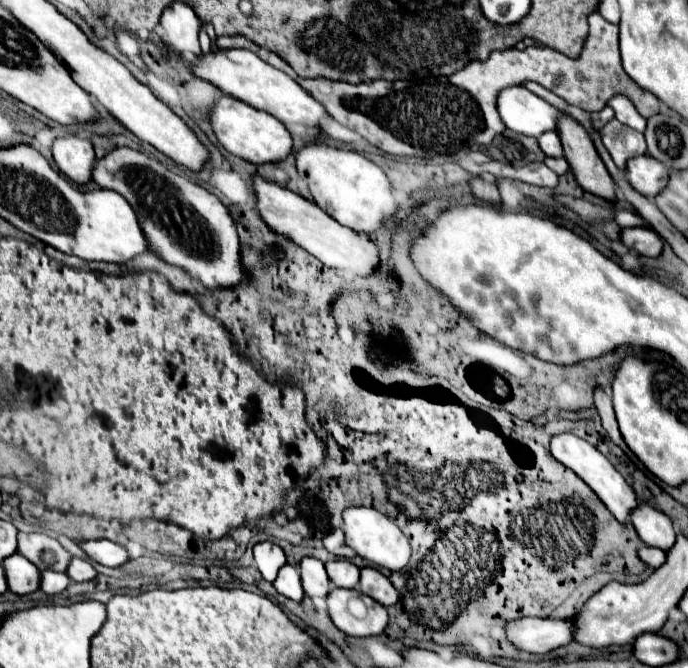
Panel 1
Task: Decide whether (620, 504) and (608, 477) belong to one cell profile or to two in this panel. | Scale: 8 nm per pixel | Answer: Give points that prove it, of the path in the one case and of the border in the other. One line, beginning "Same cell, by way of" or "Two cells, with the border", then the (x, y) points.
Same cell, by way of (615, 492)

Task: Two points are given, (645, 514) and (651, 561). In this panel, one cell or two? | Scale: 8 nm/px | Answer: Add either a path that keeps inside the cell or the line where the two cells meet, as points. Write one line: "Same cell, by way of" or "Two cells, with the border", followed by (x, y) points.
Two cells, with the border (646, 546), (656, 547), (658, 550), (664, 551), (666, 554)

